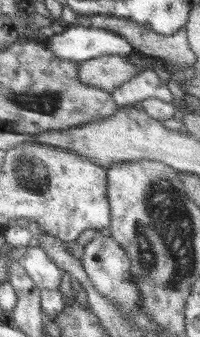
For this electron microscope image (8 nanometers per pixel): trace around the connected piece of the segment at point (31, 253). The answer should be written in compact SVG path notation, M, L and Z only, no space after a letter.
M40 246L24 248L19 252L18 260L40 289L59 287L62 271Z

